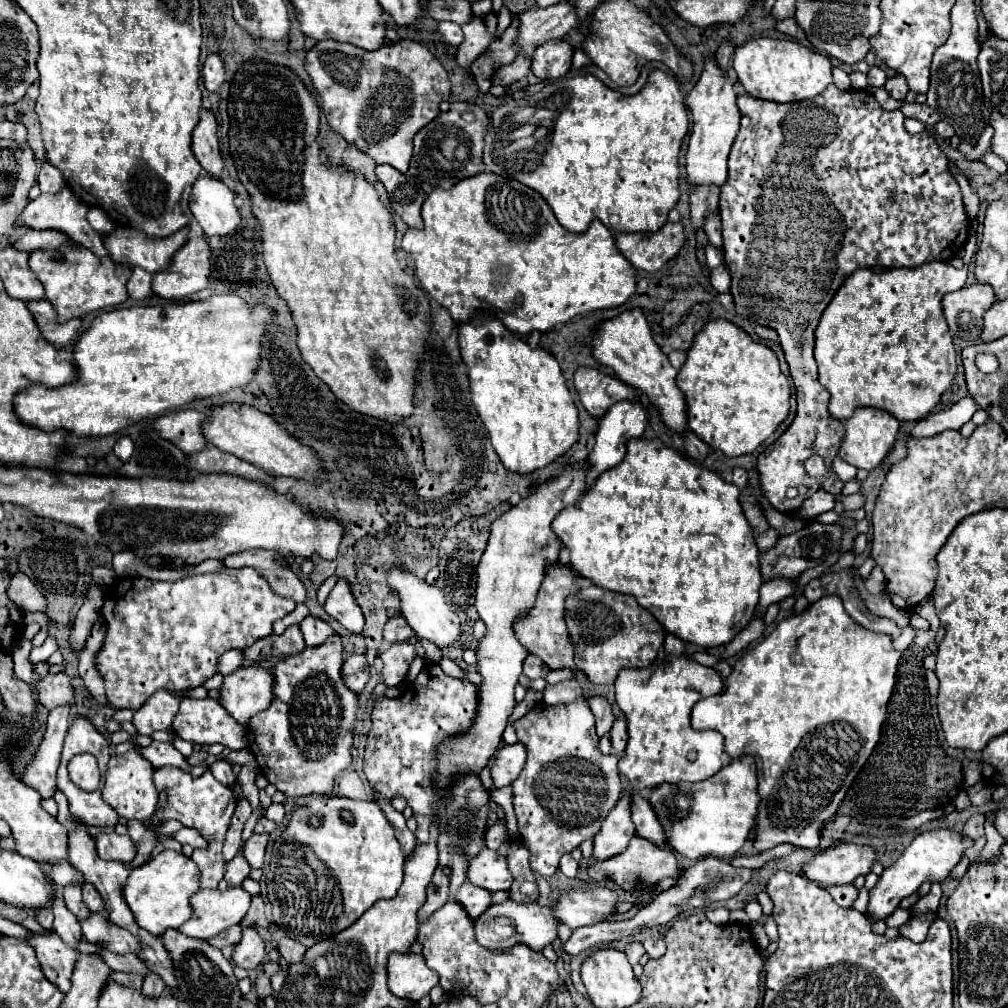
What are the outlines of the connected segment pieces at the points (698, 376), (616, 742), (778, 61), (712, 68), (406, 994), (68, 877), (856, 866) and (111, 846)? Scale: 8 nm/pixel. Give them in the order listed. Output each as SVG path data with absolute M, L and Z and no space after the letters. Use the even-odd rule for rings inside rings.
M713 320L695 336L695 342L687 352L687 360L677 374L677 386L685 394L689 430L693 430L711 448L721 450L725 456L753 452L789 414L791 392L775 352L755 342L743 328L729 320Z
M617 718L613 722L609 738L611 738L611 744L613 744L613 752L621 756L625 752L625 748L627 748L627 738L629 738L627 736L627 722L625 722L625 718Z
M755 38L735 50L733 68L745 92L773 102L799 102L819 96L831 82L831 62L827 56L787 38Z
M715 58L705 62L703 74L697 80L695 88L687 96L687 106L691 110L693 128L689 136L689 146L685 154L685 170L687 170L687 184L689 188L697 186L717 186L723 188L729 176L729 150L739 130L739 110L735 104L735 90L733 82L727 78L723 70L719 70Z
M391 954L389 964L389 990L405 1000L419 1002L439 984L439 976L427 966L423 954Z
M57 862L55 866L49 868L49 878L55 885L67 886L70 884L85 884L85 876L75 870L69 862Z
M841 844L819 852L811 862L803 864L801 870L811 882L827 888L831 884L849 884L857 876L869 874L875 860L877 852L873 846Z
M101 832L95 838L95 844L97 844L97 854L103 860L119 860L129 864L131 858L135 856L135 846L129 836L119 836L115 832L109 832L109 834Z

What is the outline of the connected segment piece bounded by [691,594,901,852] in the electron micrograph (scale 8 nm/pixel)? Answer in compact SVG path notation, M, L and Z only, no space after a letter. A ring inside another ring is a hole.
M831 594L811 604L803 614L779 622L763 642L735 662L719 696L697 702L691 714L691 726L695 730L713 728L721 732L731 758L743 754L755 756L761 792L759 822L755 826L757 852L765 852L783 842L801 848L819 848L823 822L833 818L881 736L899 658L901 652L893 648L893 640L887 634L875 634L855 624L839 596Z

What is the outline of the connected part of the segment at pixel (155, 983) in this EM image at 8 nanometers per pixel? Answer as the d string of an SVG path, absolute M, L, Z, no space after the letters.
M145 978L141 994L145 998L159 998L163 994L163 982L159 982L159 978Z

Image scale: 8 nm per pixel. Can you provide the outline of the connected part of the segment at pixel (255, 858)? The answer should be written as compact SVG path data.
M253 834L245 844L245 858L251 868L263 868L267 842L269 842L269 834Z

